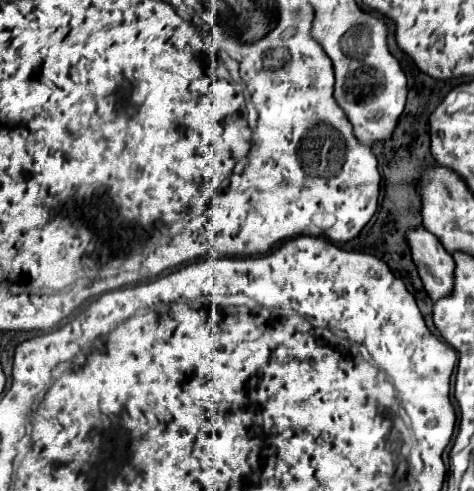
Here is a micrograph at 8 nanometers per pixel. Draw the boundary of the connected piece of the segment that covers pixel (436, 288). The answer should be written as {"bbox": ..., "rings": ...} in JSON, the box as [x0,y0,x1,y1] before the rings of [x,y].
{"bbox":[408,226,456,304],"rings":[[[422,226],[408,232],[408,242],[424,290],[436,304],[436,300],[452,292],[452,276],[456,268],[454,258],[448,252],[444,252],[444,246],[438,242],[438,238],[426,232]]]}

